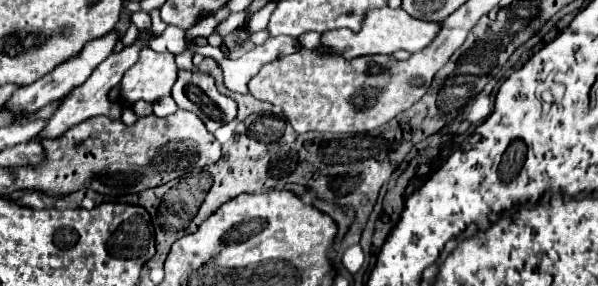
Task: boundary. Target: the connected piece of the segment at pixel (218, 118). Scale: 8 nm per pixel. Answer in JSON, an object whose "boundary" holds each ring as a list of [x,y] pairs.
{"boundary":[[[180,71],[172,89],[172,97],[180,109],[202,117],[210,131],[216,131],[220,125],[236,117],[236,103],[216,89],[214,77],[200,71]]]}

